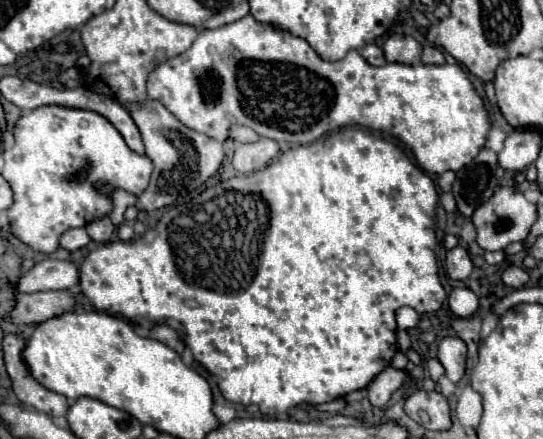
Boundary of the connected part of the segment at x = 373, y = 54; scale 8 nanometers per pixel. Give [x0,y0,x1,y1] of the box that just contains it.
[359,43,387,65]

